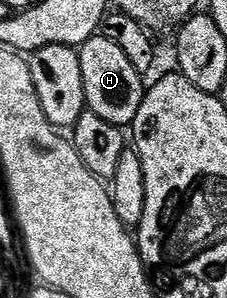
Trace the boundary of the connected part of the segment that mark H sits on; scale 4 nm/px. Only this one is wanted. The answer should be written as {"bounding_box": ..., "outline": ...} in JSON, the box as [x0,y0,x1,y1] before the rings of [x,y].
{"bounding_box":[79,35,146,127],"outline":[[[98,35],[87,39],[87,43],[80,45],[79,52],[88,112],[99,115],[99,119],[107,119],[107,123],[118,127],[132,126],[145,98],[146,85],[142,81],[142,74],[131,67],[131,59],[123,55],[117,44],[111,43],[111,39],[106,37]]]}

